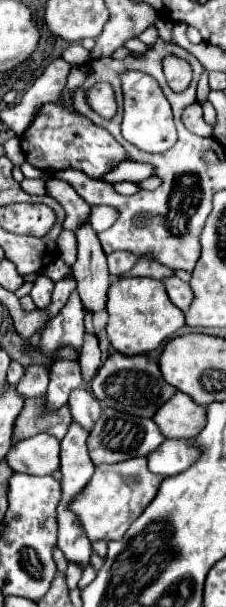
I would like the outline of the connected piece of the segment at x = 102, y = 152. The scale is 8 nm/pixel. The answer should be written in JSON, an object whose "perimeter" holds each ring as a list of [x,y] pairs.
{"perimeter":[[[91,62],[73,65],[67,77],[65,89],[57,103],[47,103],[35,115],[29,129],[21,135],[21,147],[25,151],[27,161],[31,161],[41,171],[61,171],[61,169],[79,169],[93,179],[109,173],[115,165],[125,159],[123,147],[101,127],[93,125],[87,117],[77,113],[72,104],[72,97],[76,90],[83,85],[89,74]]]}

